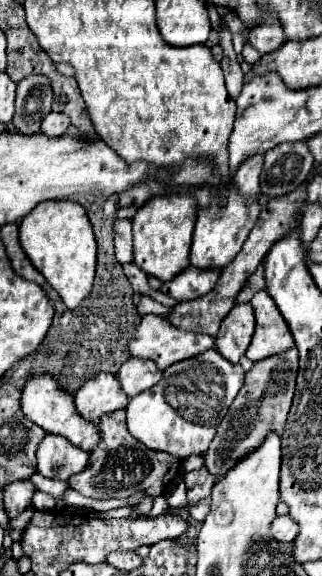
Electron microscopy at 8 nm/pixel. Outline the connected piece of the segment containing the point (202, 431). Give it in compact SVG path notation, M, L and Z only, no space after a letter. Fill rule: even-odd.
M210 348L194 358L168 366L162 372L162 382L130 398L126 406L128 430L150 450L162 450L182 460L192 454L204 454L242 384L242 366L226 362L216 348Z

